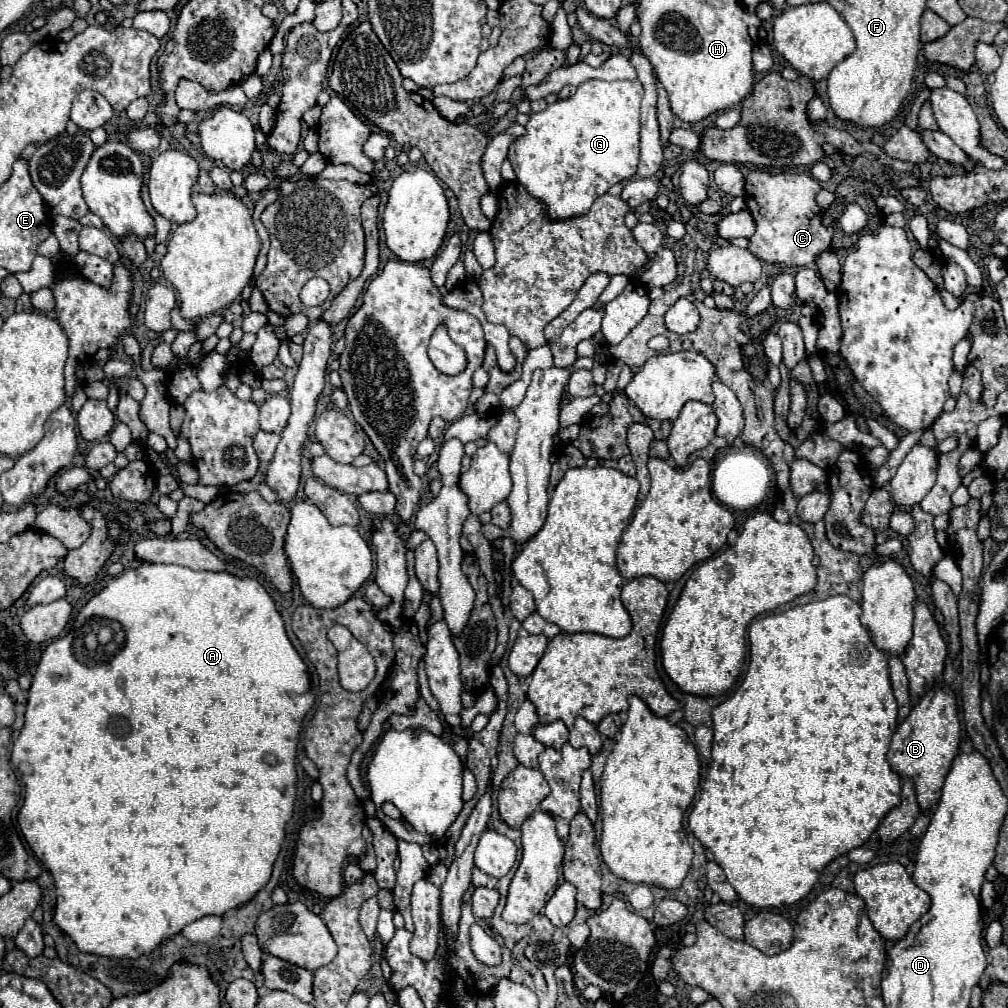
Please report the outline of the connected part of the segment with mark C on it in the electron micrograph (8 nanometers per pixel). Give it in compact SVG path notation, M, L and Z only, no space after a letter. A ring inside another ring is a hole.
M751 171L745 177L745 203L747 203L749 213L755 219L757 231L751 237L749 251L755 257L763 259L765 263L779 263L779 265L787 265L787 267L807 267L807 265L811 265L823 249L831 247L831 237L833 237L833 229L825 227L821 223L821 209L815 203L815 195L819 191L821 191L821 185L811 175L801 175L801 173L771 175L771 173L763 173L763 171Z

